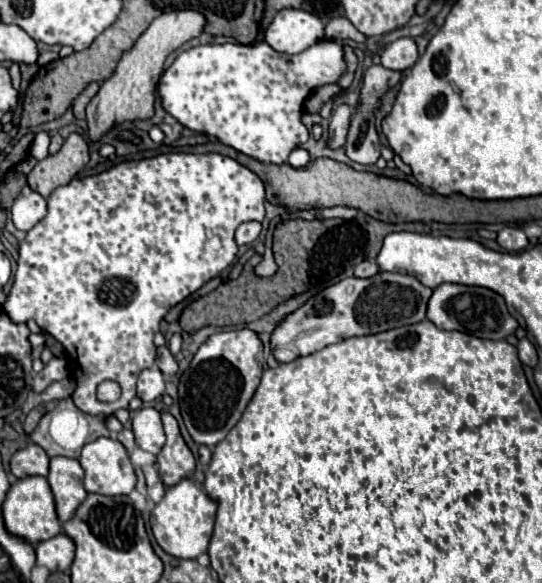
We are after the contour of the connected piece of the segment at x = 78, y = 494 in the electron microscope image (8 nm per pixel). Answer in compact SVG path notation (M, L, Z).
M52 457L50 459L50 473L46 479L48 479L48 485L54 495L58 519L64 523L74 515L78 505L88 495L82 485L84 471L76 459Z

